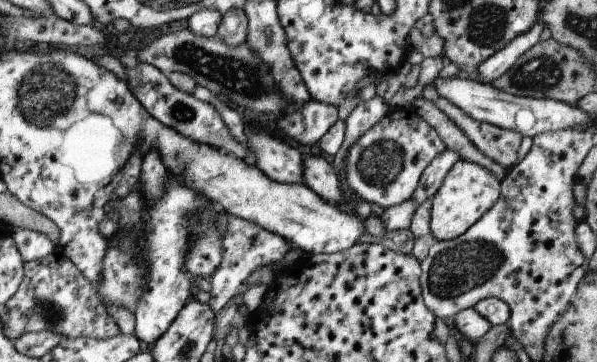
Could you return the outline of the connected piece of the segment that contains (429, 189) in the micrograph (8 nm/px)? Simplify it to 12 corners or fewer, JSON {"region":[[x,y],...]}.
{"region":[[447,148],[422,172],[410,200],[419,206],[439,190],[461,158]]}

